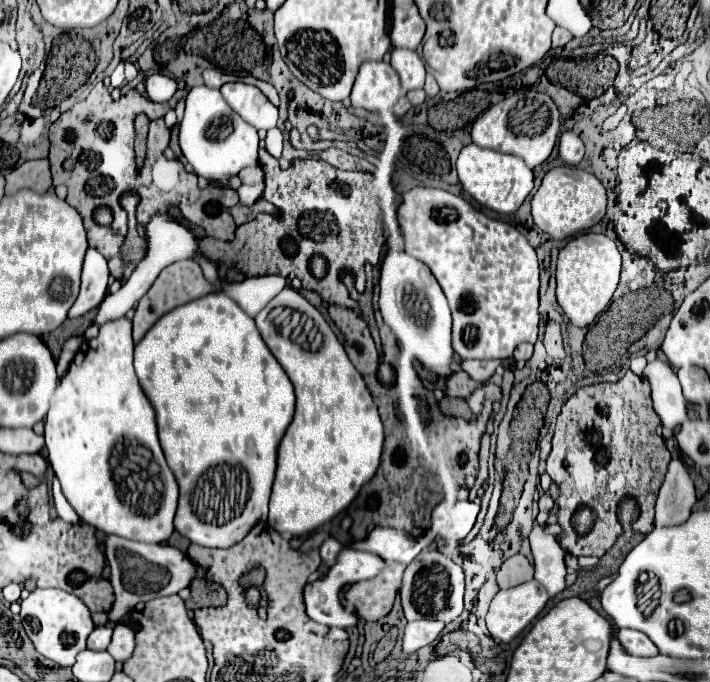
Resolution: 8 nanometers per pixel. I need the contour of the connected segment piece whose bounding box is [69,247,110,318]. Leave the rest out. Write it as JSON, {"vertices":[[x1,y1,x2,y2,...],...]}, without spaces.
{"vertices":[[88,248,81,272,81,290,75,304,69,310,69,318,79,318,87,314,91,308,99,306,108,291,108,264,99,264,104,259,99,252]]}

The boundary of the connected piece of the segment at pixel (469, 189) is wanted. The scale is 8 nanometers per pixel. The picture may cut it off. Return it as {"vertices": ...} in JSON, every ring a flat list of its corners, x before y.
{"vertices":[[469,144,461,150,457,158,457,172,463,190,481,206,487,206,499,214,517,212,519,206,529,196,529,192,533,190,533,172,527,168,527,164,521,158,495,150,485,150,479,148,477,144]]}

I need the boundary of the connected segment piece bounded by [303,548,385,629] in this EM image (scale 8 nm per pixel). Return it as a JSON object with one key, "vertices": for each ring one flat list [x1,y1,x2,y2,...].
{"vertices":[[345,548,345,552,341,552,341,556,337,558,337,564,327,572,327,576,323,580,317,580,317,582,311,582,305,586,305,604,307,604,307,614,311,620,324,624,328,627,339,627,346,629,358,625,356,615,346,613,342,607,341,598,339,592,343,588,349,588,357,582,363,582,363,580,373,580,375,576,381,574,381,570,385,568,385,562,375,556,375,554,369,554,369,552,357,552,357,550,351,550,351,548]]}

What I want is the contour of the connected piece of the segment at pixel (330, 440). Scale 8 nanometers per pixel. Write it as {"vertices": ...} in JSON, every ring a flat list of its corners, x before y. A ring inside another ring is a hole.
{"vertices":[[283,288,283,292,255,316,267,348,287,372,297,396,293,422,279,444,277,476,269,502,269,526,287,536,307,534,343,512,355,500,361,486,377,472,383,450,383,426,377,406,361,374,349,362,343,344,337,340,331,326,325,328,321,318,319,310,293,288],[277,304,311,312,313,320,317,320,317,328,321,328,325,336,321,352,301,352,297,344,289,344,289,340,281,340,281,336,273,332,269,312,277,308]]}

